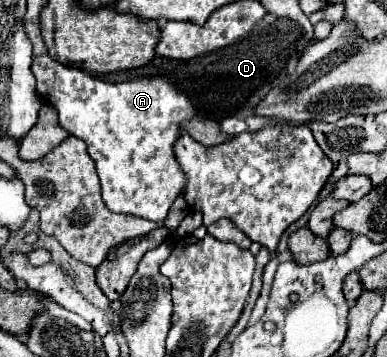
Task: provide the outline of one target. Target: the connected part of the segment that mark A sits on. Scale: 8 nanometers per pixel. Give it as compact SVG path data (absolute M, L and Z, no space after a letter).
M48 54L34 58L32 72L36 76L36 90L38 94L58 110L58 122L64 130L74 134L76 138L84 140L88 146L90 158L96 162L98 176L102 182L102 198L112 212L134 214L152 222L164 222L172 202L178 194L182 194L186 186L186 176L182 174L180 164L174 156L174 142L180 136L178 124L190 120L196 110L190 96L170 82L166 76L130 80L122 84L104 82L100 78L90 76L84 70L68 68L58 60L52 60Z

